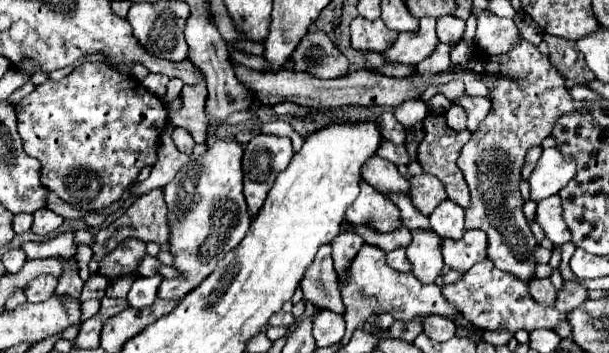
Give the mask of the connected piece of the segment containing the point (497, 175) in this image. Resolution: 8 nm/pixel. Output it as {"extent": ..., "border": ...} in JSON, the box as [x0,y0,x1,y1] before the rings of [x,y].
{"extent":[458,40,592,282],"border":[[[520,40],[518,48],[512,48],[512,52],[504,56],[488,56],[474,46],[474,56],[484,62],[484,74],[500,74],[498,80],[486,78],[492,108],[478,124],[476,132],[472,132],[472,138],[458,158],[458,168],[472,194],[470,208],[466,210],[466,228],[480,228],[488,234],[488,258],[496,268],[512,272],[518,280],[530,282],[536,278],[536,238],[522,214],[524,200],[520,196],[520,174],[526,152],[532,146],[540,146],[542,140],[552,134],[562,114],[586,112],[592,110],[592,104],[574,100],[566,88],[566,78],[550,64],[548,56],[540,54],[528,40]]]}

